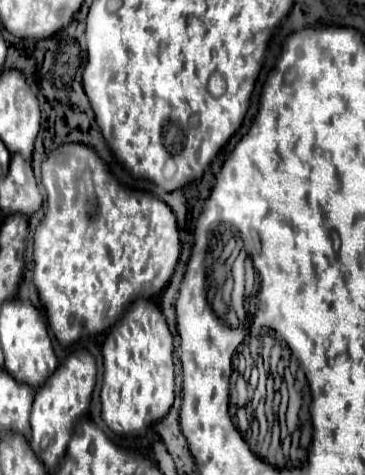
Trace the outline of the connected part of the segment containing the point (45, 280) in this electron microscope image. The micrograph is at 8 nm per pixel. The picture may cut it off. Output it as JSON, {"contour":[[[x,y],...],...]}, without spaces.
{"contour":[[[61,144],[41,166],[47,212],[33,236],[33,284],[45,306],[57,340],[67,346],[81,336],[107,332],[135,298],[155,298],[171,280],[181,254],[173,210],[149,192],[129,190],[117,182],[103,158],[85,144]]]}

